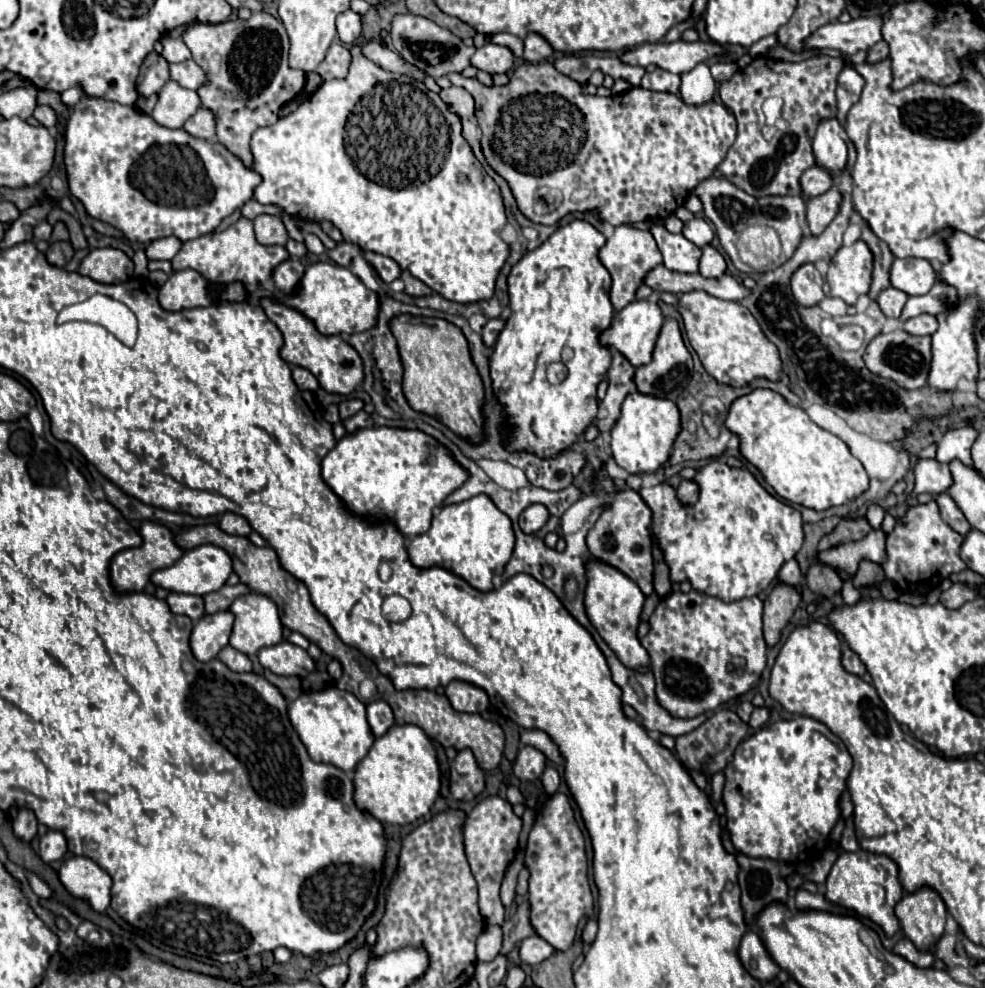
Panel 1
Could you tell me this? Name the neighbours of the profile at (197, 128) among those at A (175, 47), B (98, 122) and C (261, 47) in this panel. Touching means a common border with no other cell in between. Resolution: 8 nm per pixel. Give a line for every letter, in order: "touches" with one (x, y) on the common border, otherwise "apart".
A: apart
B: touches (198, 138)
C: touches (214, 118)

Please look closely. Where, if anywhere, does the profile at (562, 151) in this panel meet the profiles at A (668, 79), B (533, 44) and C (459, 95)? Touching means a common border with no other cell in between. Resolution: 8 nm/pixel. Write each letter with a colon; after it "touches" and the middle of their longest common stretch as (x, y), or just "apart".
A: touches (659, 91)
B: touches (536, 62)
C: touches (470, 95)

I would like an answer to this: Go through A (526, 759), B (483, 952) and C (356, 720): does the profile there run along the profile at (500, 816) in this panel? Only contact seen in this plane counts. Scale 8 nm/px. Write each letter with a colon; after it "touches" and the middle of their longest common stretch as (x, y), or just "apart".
A: apart
B: touches (493, 924)
C: apart

